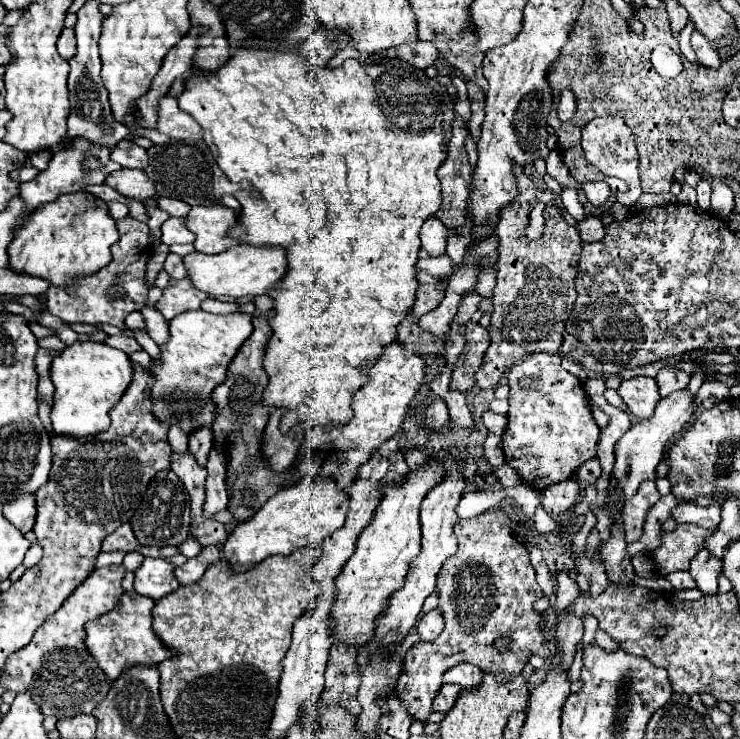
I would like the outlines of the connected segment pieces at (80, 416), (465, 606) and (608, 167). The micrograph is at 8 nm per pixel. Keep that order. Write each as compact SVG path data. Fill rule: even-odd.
M76 341L52 359L50 379L54 383L50 421L56 435L88 437L102 433L110 425L108 411L120 401L132 381L132 363L124 351L96 341Z
M504 509L488 511L474 519L460 519L454 525L454 533L458 537L458 551L442 565L438 573L438 585L436 585L436 591L440 597L438 609L442 611L442 617L444 617L444 631L434 641L430 643L420 641L408 651L404 659L402 675L394 691L404 701L404 707L410 711L410 715L422 723L426 723L426 717L432 713L432 699L436 697L442 685L444 671L458 665L460 661L474 663L482 671L504 673L510 679L512 673L520 673L524 669L528 655L544 655L546 639L544 639L544 631L540 629L542 613L534 609L534 603L542 597L542 589L536 583L534 569L528 559L528 549L516 539L512 531L512 519L506 515ZM500 637L510 639L510 649L504 653L498 653L492 647L494 641Z
M598 117L592 119L590 123L586 123L582 127L582 147L586 153L586 159L592 163L594 167L602 171L604 175L624 179L628 183L628 191L626 193L616 193L618 203L632 207L638 197L642 195L642 187L640 187L640 155L636 151L634 145L634 135L632 131L626 127L622 117Z

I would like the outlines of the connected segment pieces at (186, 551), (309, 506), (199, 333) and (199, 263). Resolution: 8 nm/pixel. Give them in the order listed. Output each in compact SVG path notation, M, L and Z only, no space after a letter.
M188 535L188 539L180 545L180 553L186 555L186 557L196 557L202 551L202 547L204 545L194 535Z
M318 471L316 475L304 477L298 483L294 483L292 487L288 487L288 489L280 489L280 493L276 493L276 497L268 499L266 505L256 515L252 515L244 523L238 523L232 529L232 533L228 535L228 539L226 539L224 547L222 547L224 557L226 557L228 565L230 565L230 569L234 573L240 573L246 567L250 567L252 563L258 563L258 561L262 561L262 559L266 559L270 555L278 555L278 553L290 555L292 549L300 549L300 547L308 547L308 545L318 547L330 533L334 533L336 529L340 529L344 525L346 511L348 511L348 493L336 489L336 485L332 485L332 481L322 479L320 471Z
M202 309L196 311L184 311L180 317L174 317L170 321L170 341L160 345L160 361L152 369L154 375L154 385L152 385L152 401L156 401L156 413L160 413L160 419L172 425L172 417L180 421L180 427L188 435L192 429L200 425L210 425L212 415L216 415L216 407L210 403L210 391L224 381L226 377L226 367L240 349L240 345L250 337L252 333L252 315L248 313L230 313L230 315L214 315L206 313Z
M238 245L230 247L228 251L222 251L218 255L206 255L206 253L190 253L184 257L184 265L188 269L188 277L192 283L214 295L214 297L242 297L242 295L264 295L284 279L288 271L288 259L286 249L280 245L268 245L268 247L254 247L254 245Z

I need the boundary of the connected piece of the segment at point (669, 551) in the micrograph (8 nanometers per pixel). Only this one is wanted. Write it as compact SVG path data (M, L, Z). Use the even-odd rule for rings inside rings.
M678 525L674 531L660 533L660 547L648 551L658 575L666 577L672 571L688 571L690 561L704 547L704 537L714 533L700 525Z

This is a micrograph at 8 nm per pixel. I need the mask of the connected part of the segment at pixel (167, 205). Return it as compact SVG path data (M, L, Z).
M160 197L158 199L158 207L164 209L168 215L172 217L186 217L190 213L190 205L186 205L184 201L176 201L176 199L168 199L168 197Z

